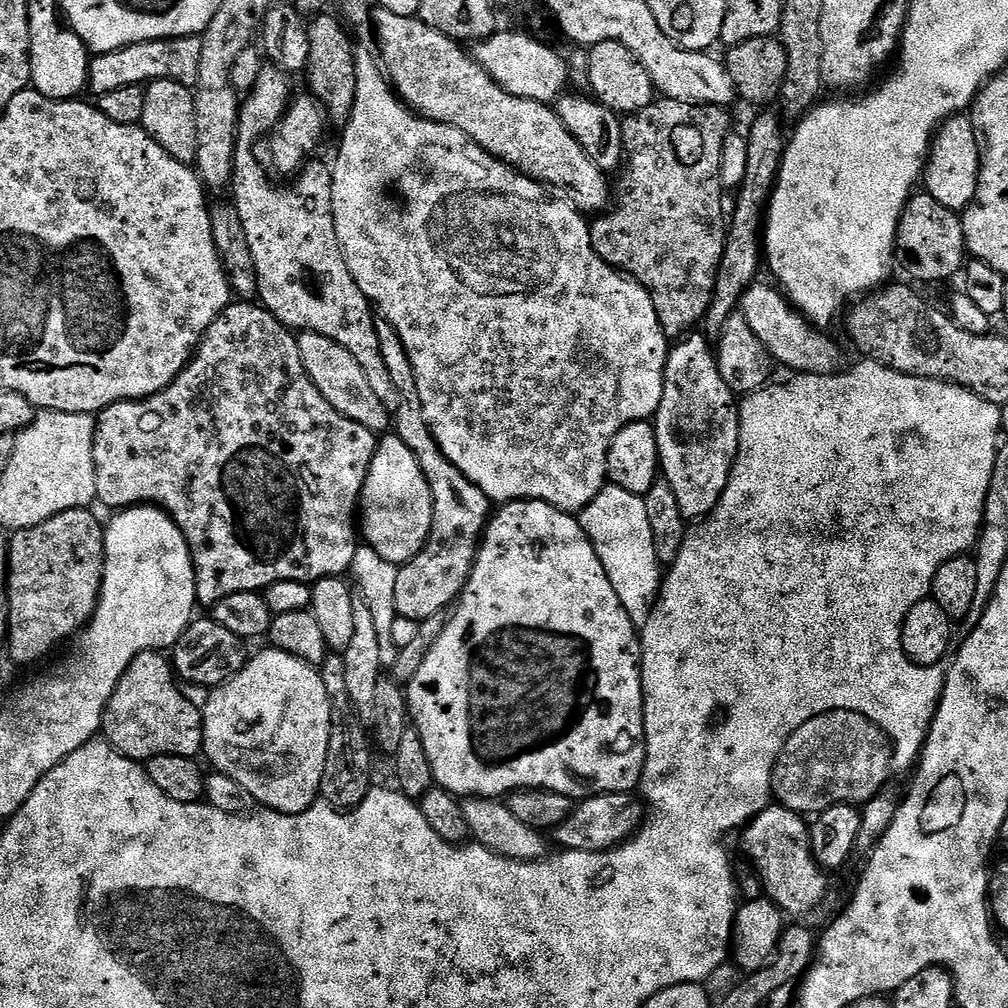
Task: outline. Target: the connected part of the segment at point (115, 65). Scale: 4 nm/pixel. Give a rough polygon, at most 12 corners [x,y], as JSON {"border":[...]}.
{"border":[[200,36],[147,40],[88,62],[93,97],[154,80],[195,85]]}

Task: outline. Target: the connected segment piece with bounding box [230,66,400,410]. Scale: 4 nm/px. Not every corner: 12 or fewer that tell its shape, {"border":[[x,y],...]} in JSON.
{"border":[[265,66],[240,105],[231,199],[258,300],[350,350],[389,410],[400,389],[334,230],[332,170],[268,181],[256,143],[288,111]]}

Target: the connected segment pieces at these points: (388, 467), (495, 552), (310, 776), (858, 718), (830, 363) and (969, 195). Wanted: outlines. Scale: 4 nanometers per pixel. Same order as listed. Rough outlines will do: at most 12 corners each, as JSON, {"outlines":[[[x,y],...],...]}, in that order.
{"outlines":[[[406,442],[376,445],[362,536],[407,562],[428,543],[430,486]],[[499,505],[406,685],[457,798],[631,793],[640,632]],[[271,646],[207,693],[203,755],[257,805],[320,796],[330,698]],[[834,710],[794,730],[772,790],[815,814],[867,804],[892,775],[888,735]],[[771,283],[738,312],[769,357],[831,376],[840,348]],[[968,114],[936,129],[927,195],[956,213],[976,198],[982,140]]]}

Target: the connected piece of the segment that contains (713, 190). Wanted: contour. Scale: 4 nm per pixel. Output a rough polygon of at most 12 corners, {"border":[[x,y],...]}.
{"border":[[718,104],[629,115],[590,224],[664,335],[707,317],[729,225]]}

